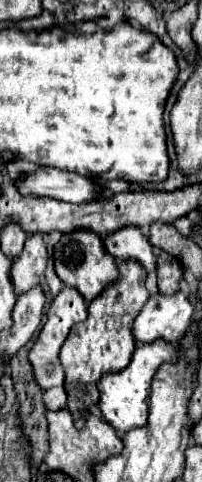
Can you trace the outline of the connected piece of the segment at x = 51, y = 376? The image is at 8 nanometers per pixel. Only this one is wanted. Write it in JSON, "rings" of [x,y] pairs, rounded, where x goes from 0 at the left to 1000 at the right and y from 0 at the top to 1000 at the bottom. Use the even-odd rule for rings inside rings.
{"rings":[[[312,595],[302,608],[262,620],[243,645],[233,645],[233,666],[213,670],[203,678],[203,691],[173,707],[173,716],[144,724],[144,753],[163,761],[163,778],[173,778],[173,790],[203,807],[252,807],[272,799],[312,799],[322,790],[322,770],[312,770],[312,757],[292,749],[292,724],[312,716],[312,707],[332,703],[351,678],[391,666],[431,662],[431,629],[421,620],[381,608],[381,600],[361,595]]]}

